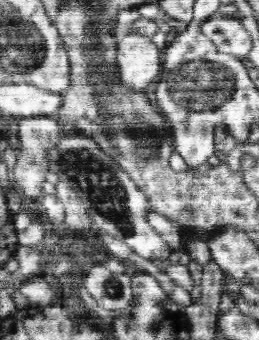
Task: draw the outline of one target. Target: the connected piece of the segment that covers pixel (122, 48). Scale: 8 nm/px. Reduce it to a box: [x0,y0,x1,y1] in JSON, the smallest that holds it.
[116,32,162,89]

